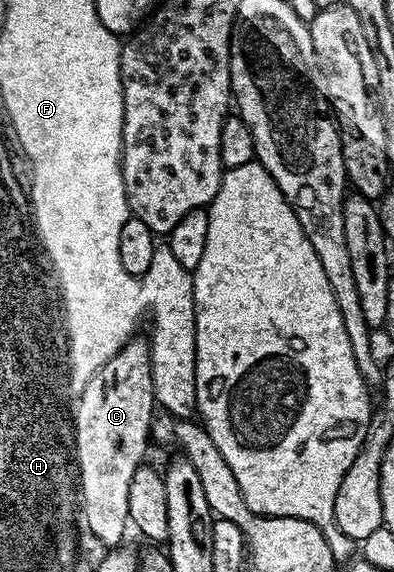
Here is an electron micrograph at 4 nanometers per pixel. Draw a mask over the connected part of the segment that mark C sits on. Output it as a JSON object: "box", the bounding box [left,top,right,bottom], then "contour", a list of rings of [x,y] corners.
{"box":[70,337,154,549],"contour":[[[133,337],[86,381],[78,393],[76,412],[71,412],[70,423],[74,428],[74,467],[78,472],[78,511],[84,514],[88,531],[104,546],[115,549],[125,542],[124,530],[129,530],[128,502],[130,481],[144,462],[144,454],[150,444],[150,430],[154,418],[154,396],[152,394],[152,348],[147,338]]]}

